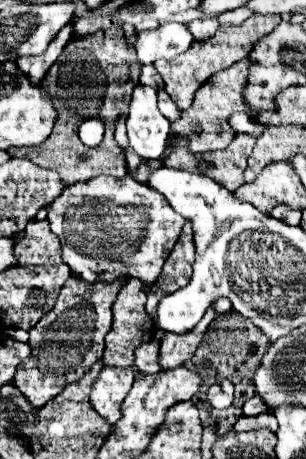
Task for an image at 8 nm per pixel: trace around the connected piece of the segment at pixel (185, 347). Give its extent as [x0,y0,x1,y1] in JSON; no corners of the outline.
[159,308,215,370]

